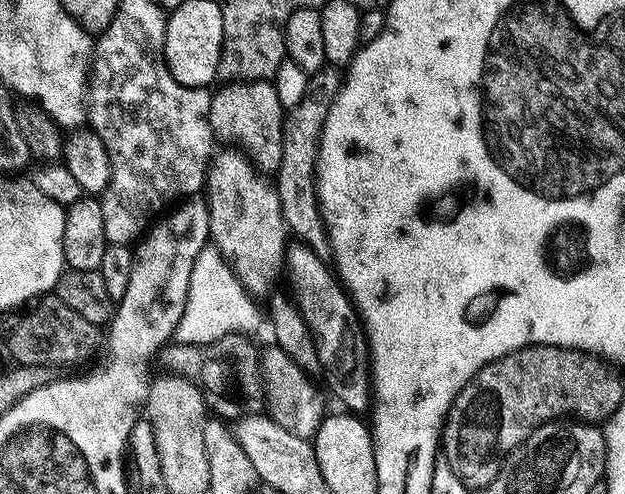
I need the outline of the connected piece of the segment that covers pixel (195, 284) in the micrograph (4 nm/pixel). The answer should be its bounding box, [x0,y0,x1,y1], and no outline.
[174,243,265,345]

